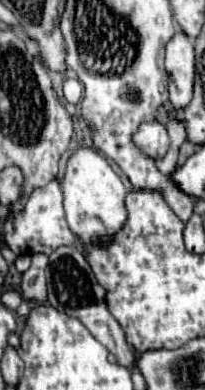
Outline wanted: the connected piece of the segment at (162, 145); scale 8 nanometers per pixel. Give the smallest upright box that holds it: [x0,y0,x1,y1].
[135,122,169,158]

